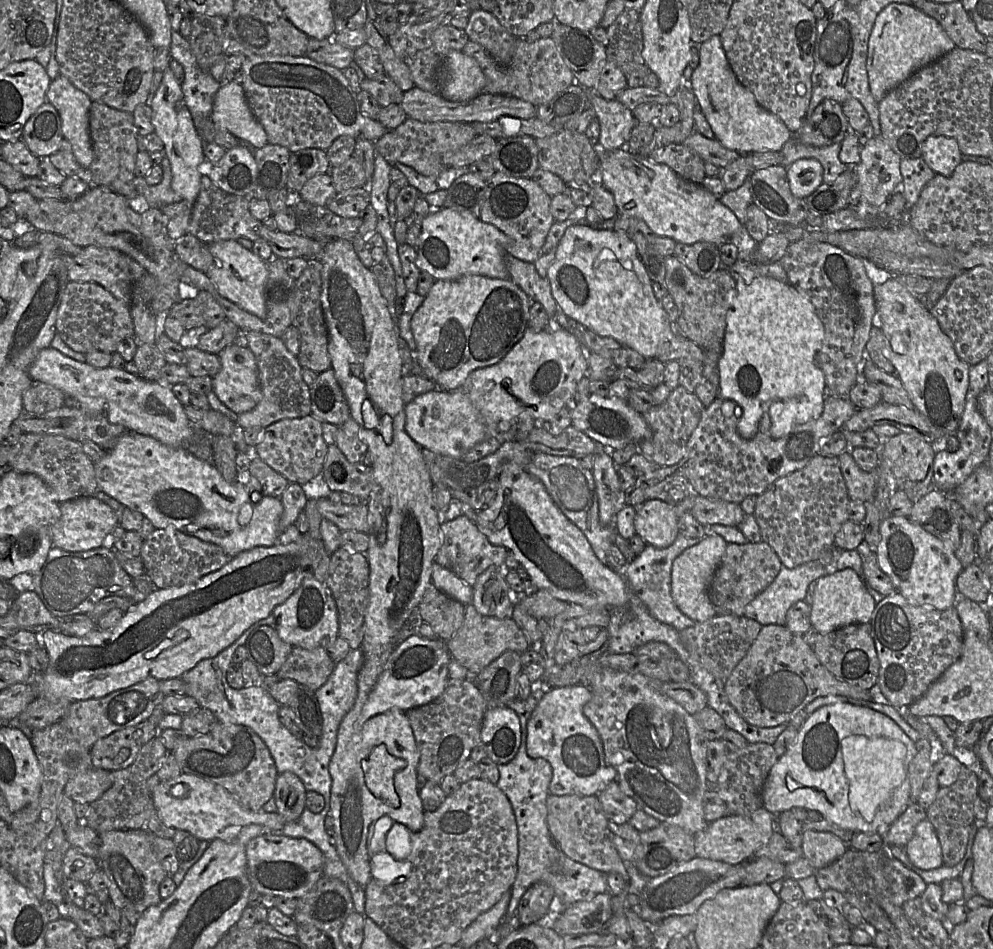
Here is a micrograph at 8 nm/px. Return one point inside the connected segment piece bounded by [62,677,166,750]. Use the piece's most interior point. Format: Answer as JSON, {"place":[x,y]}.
{"place":[89,720]}

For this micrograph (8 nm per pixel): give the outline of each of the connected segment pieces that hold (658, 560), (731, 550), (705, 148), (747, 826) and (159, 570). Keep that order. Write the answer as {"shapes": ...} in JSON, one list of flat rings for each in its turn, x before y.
{"shapes":[[[678,535,673,544,663,549,647,544,639,555,635,556,630,563,627,563,622,572,630,586,630,590,644,603,650,614,658,621,672,626,678,632,693,626,696,622,683,614,673,601,671,596,672,565,684,550,698,544,701,539]],[[766,542,727,543,708,587,716,615,744,616,745,607,776,578,782,566,778,555]],[[698,132,689,136,682,144,697,153,704,162,723,169,741,156,739,152,723,146,717,139,708,139]],[[763,806,751,815,728,814,708,823,706,828,694,835,695,856,730,865,747,863,775,832,775,817]],[[155,529,143,541,140,559,145,575,156,589,182,586,197,581,227,564,230,559,218,545,173,529]]]}

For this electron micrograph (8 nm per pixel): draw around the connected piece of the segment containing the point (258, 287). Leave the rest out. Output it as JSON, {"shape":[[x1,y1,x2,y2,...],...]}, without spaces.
{"shape":[[236,240,218,241,208,245,213,265,207,271,207,275,217,293,247,312,264,319,267,315,265,285,268,278,268,262,244,248]]}

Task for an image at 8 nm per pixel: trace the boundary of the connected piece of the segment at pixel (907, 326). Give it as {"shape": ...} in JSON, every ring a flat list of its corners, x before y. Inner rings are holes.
{"shape":[[893,276,884,283,875,285,874,293,877,308,875,326,881,329,885,337,885,356,895,367,896,375,914,408,940,433,940,436,956,435,965,409,971,365,958,357,952,340,944,333,937,319,919,298,898,281,897,277]]}

